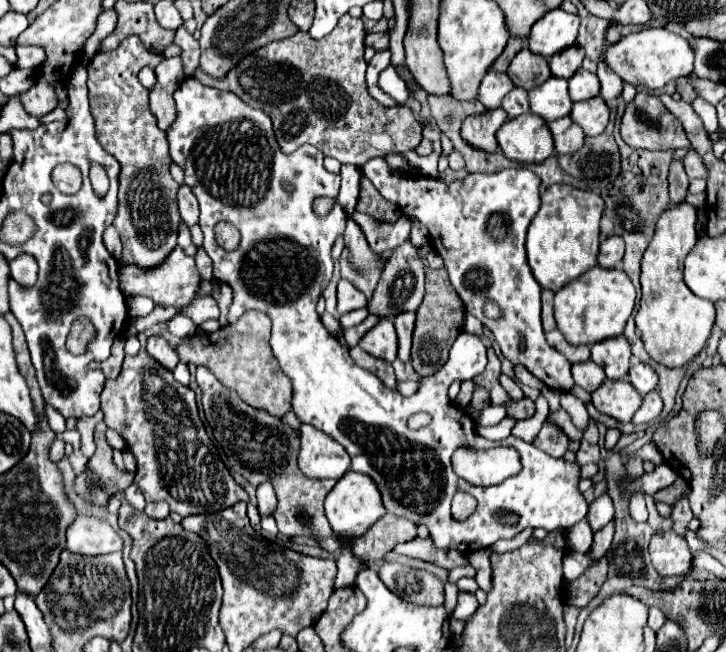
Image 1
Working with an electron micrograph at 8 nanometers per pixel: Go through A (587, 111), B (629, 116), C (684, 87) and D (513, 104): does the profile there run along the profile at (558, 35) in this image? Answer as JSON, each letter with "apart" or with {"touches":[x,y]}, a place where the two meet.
{"A":"apart","B":"apart","C":"apart","D":"apart"}

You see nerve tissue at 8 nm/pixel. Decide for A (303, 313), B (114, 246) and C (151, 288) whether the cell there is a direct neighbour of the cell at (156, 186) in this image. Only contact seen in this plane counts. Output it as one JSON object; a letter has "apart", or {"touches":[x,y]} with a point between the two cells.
{"A":{"touches":[168,147]},"B":{"touches":[120,240]},"C":{"touches":[152,265]}}

